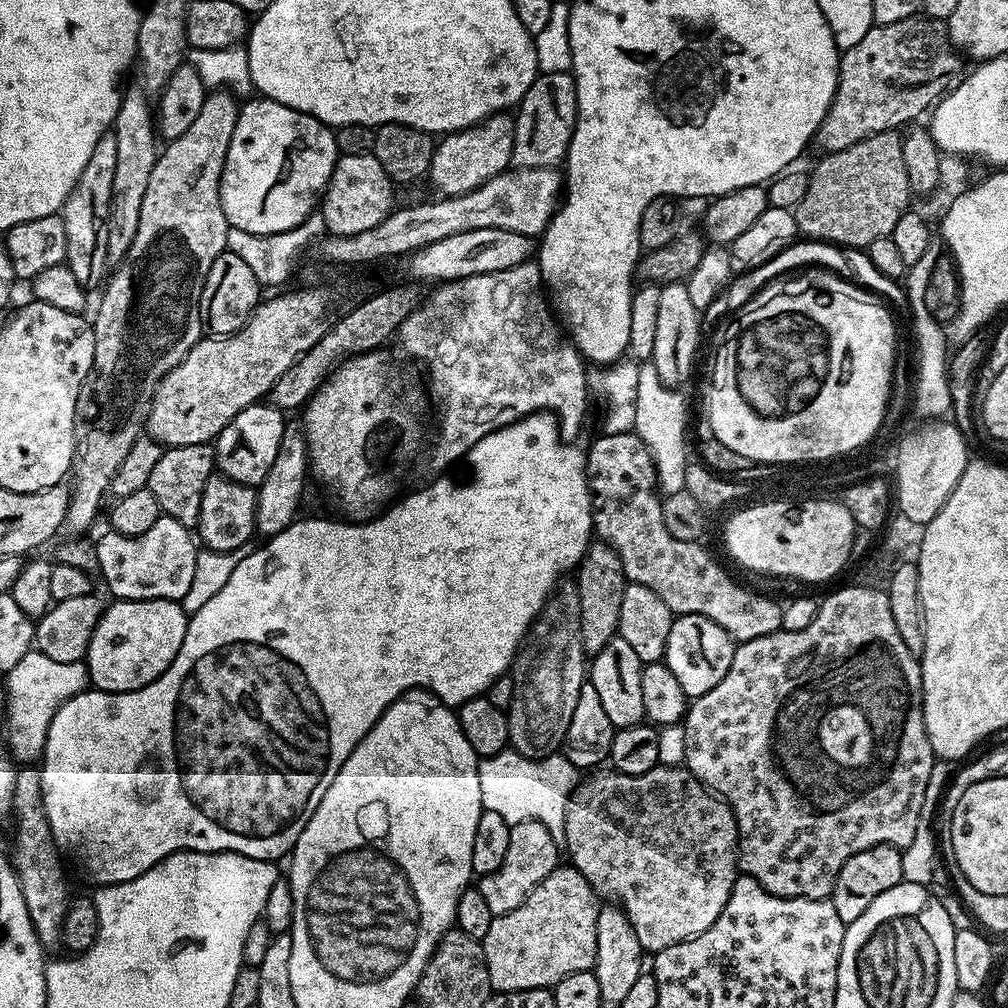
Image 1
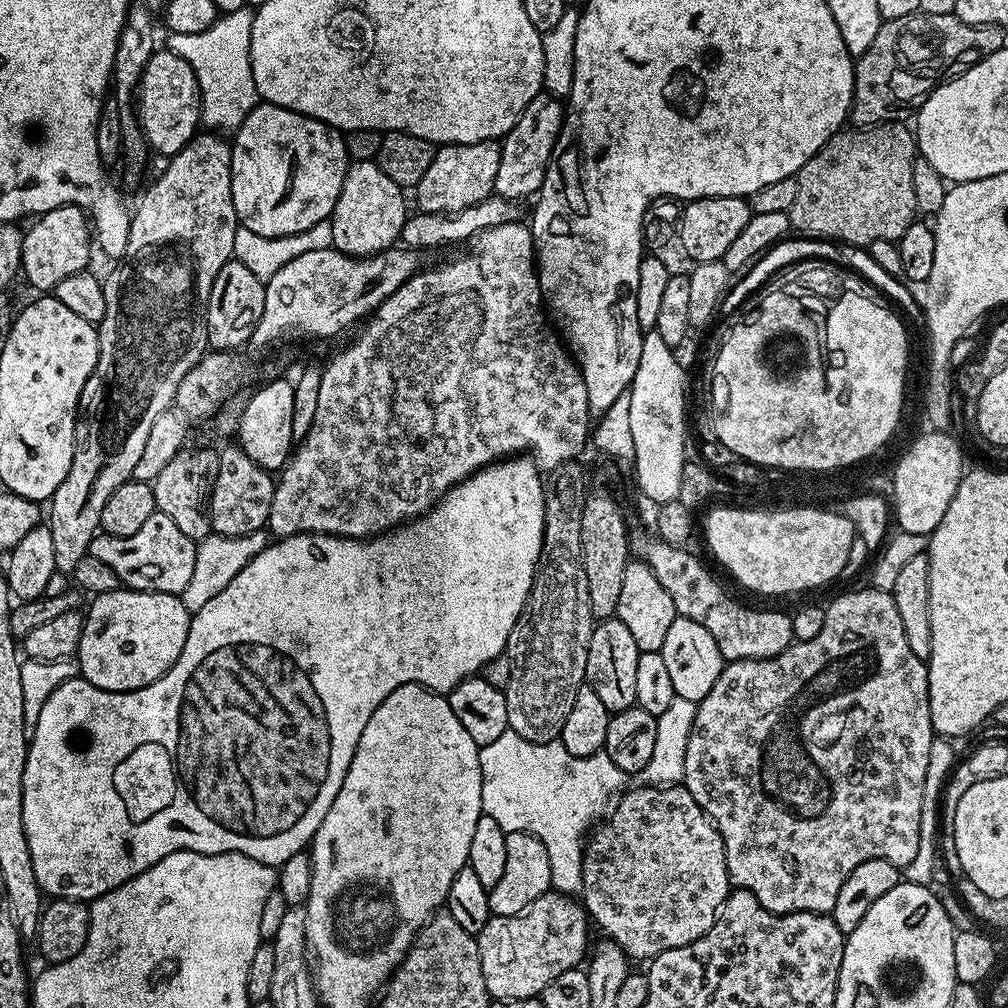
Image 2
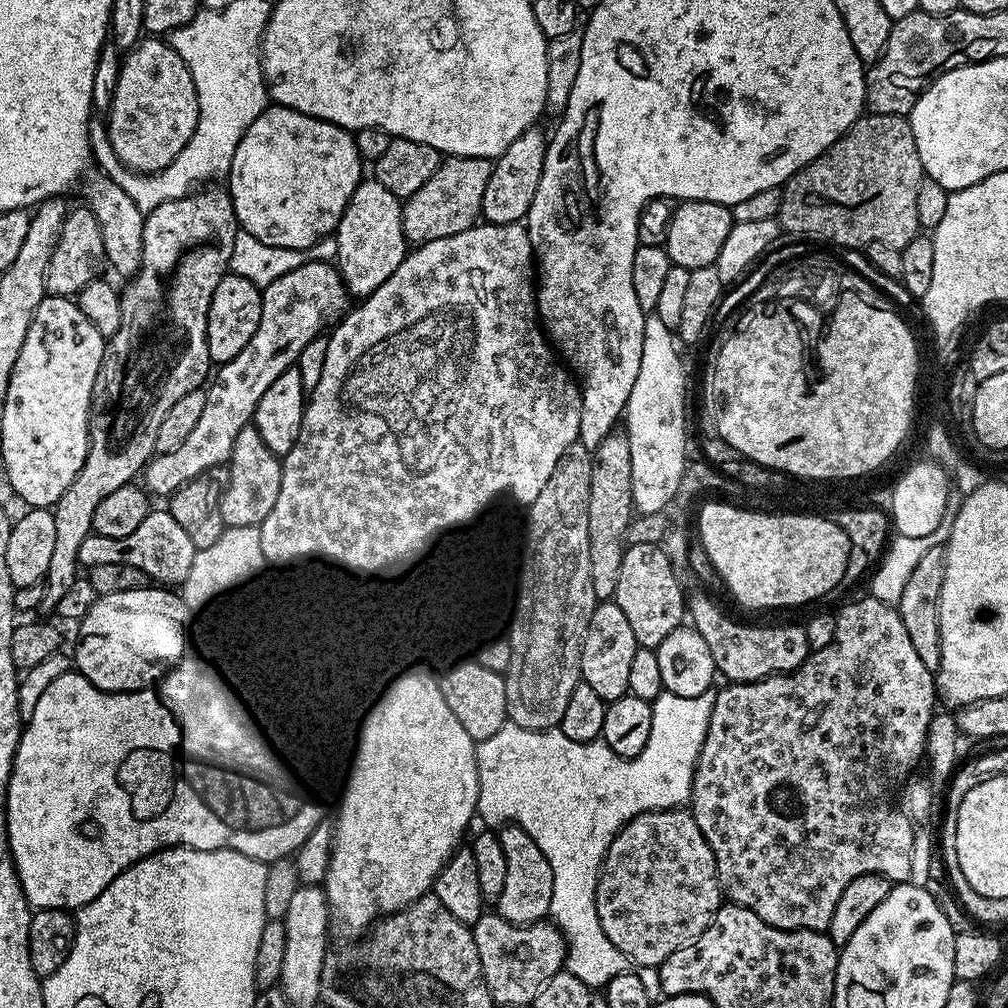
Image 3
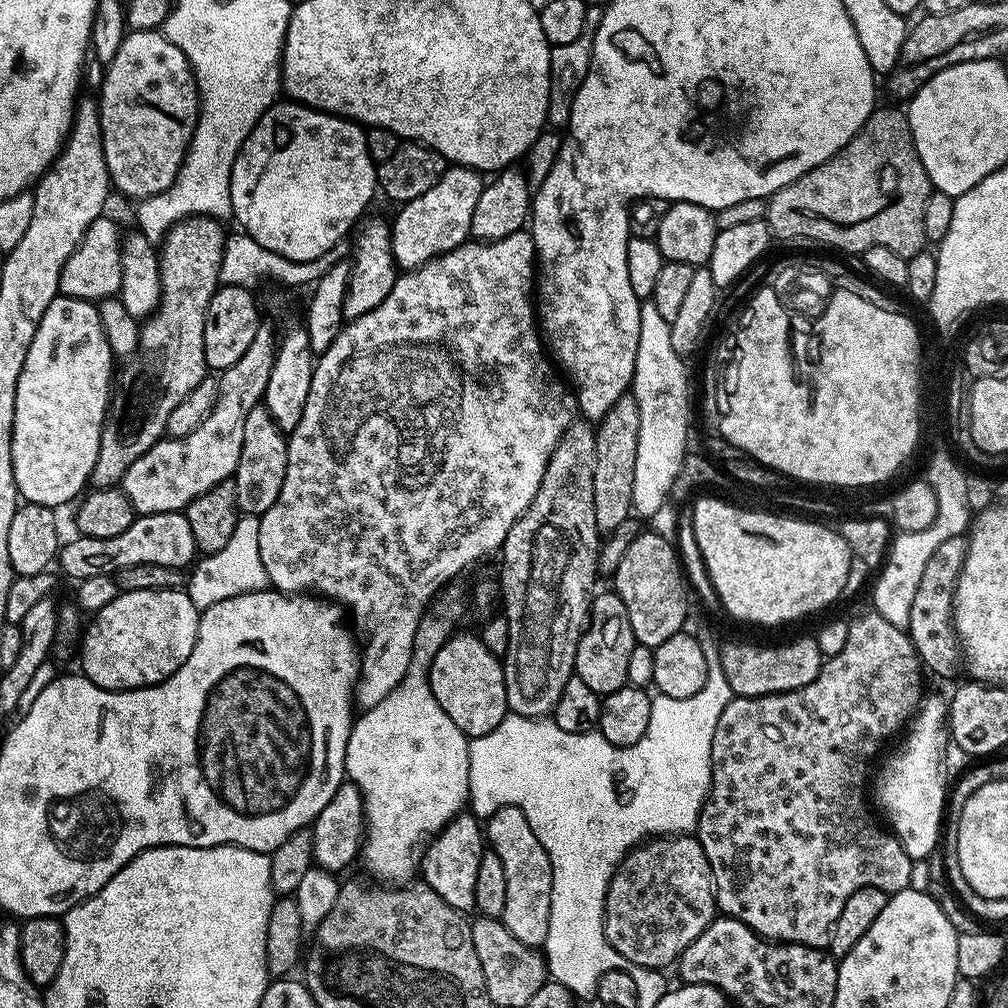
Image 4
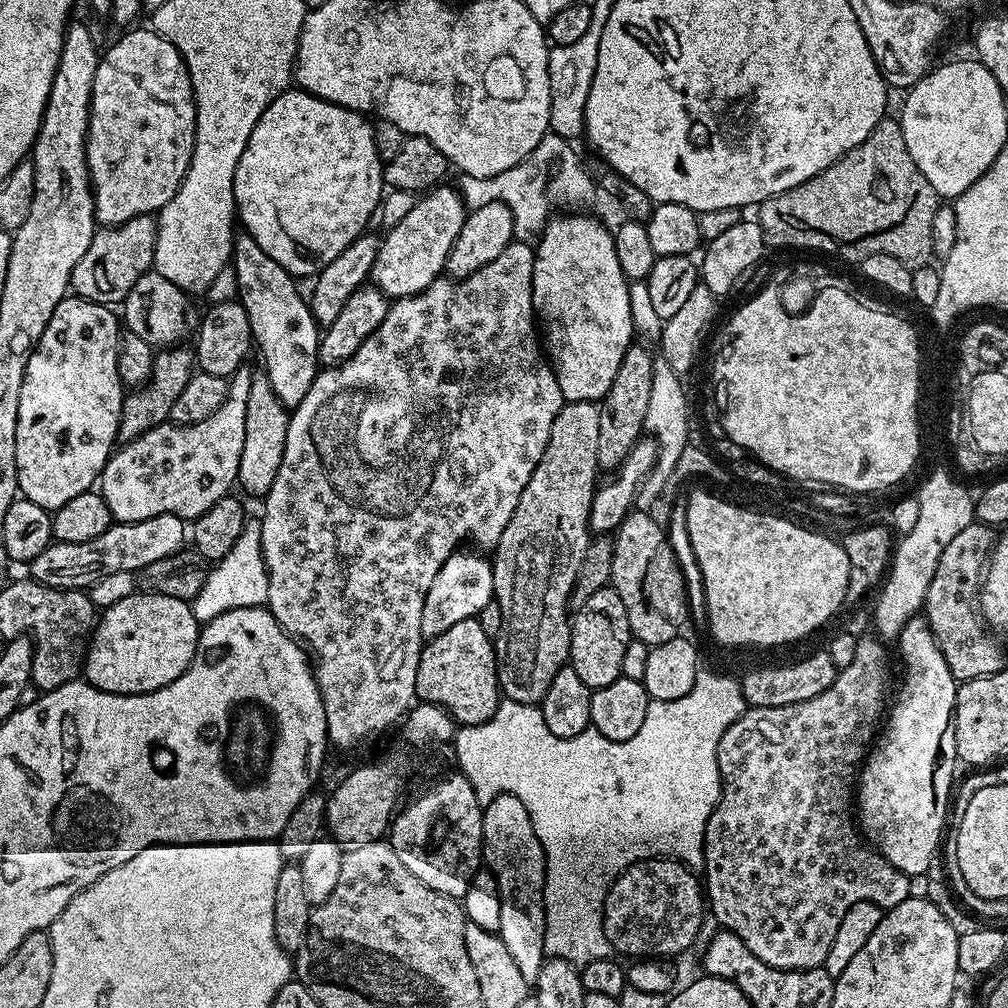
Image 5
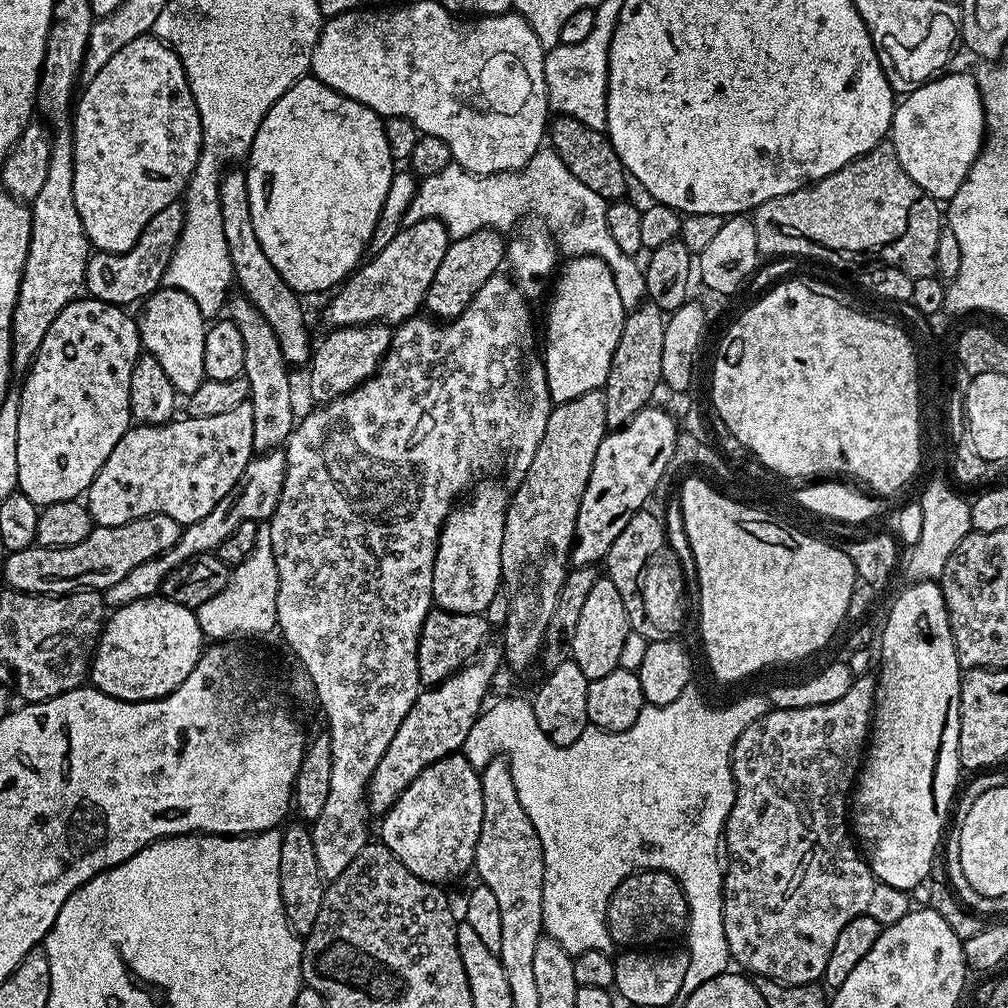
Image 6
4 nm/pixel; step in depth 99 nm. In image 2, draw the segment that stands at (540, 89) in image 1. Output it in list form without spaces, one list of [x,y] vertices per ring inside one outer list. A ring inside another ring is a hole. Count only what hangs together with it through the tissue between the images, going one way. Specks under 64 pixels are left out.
[[[551,94],[536,96],[534,102],[522,110],[522,118],[518,118],[500,144],[498,178],[494,178],[495,195],[504,200],[521,202],[527,196],[532,198],[539,193],[548,164],[552,161],[552,151],[560,137],[565,111],[565,105]]]

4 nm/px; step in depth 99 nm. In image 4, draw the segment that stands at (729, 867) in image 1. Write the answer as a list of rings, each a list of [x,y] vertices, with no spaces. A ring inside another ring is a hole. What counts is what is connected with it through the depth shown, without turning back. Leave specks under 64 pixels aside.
[[[692,834],[652,838],[633,848],[612,875],[604,899],[604,933],[610,946],[614,946],[629,965],[637,964],[640,968],[675,965],[686,946],[690,946],[690,942],[694,942],[694,938],[698,938],[698,934],[702,934],[702,930],[706,930],[708,923],[717,916],[710,862],[706,862],[700,841]]]

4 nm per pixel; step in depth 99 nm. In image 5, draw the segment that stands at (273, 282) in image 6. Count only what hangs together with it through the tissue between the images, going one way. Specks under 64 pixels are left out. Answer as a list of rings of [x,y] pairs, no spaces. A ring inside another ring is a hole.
[[[241,231],[232,241],[230,266],[236,271],[236,296],[250,318],[250,330],[255,347],[260,347],[263,367],[268,373],[274,392],[285,408],[296,409],[306,398],[320,364],[322,329],[312,316],[309,301],[300,293],[297,281],[249,232]]]

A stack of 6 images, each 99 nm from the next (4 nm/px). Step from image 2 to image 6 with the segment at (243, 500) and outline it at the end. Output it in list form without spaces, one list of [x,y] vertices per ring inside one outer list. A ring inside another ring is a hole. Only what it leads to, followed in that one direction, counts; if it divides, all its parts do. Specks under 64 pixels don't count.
[[[243,294],[233,295],[227,301],[226,316],[242,333],[243,376],[248,379],[248,399],[254,410],[254,449],[260,454],[279,449],[294,427],[292,411],[296,404],[292,401],[292,380],[288,377],[290,365],[284,361],[278,338],[274,338],[274,330],[270,330],[270,322],[266,322],[262,310],[258,310],[254,302],[250,302]]]

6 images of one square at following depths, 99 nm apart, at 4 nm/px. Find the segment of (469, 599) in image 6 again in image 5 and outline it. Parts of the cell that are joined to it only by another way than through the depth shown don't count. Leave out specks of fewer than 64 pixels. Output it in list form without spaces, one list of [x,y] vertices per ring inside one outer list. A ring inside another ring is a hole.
[[[457,550],[450,558],[446,558],[442,570],[438,570],[434,583],[430,586],[430,594],[426,594],[426,602],[422,606],[422,630],[420,631],[425,641],[438,638],[438,634],[446,634],[446,630],[450,630],[450,626],[458,622],[478,617],[483,607],[494,600],[491,559],[476,550],[464,551]]]

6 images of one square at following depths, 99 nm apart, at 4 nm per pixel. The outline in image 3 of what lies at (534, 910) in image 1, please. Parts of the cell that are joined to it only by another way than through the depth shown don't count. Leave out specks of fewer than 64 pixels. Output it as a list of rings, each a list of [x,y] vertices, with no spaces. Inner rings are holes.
[[[485,914],[478,922],[471,925],[474,946],[478,946],[478,958],[482,962],[482,974],[486,978],[486,986],[492,995],[493,1005],[524,1004],[531,1005],[532,999],[554,978],[554,974],[564,968],[564,948],[562,937],[555,924],[541,922],[539,924],[511,924],[499,914]]]

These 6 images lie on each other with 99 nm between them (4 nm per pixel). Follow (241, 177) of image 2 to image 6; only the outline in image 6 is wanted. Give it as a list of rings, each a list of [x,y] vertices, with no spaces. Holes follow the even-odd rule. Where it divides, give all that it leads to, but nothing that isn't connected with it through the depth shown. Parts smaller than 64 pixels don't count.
[[[311,74],[294,82],[262,118],[246,157],[250,218],[254,218],[254,230],[262,250],[266,250],[266,258],[296,293],[331,293],[361,267],[394,173],[384,122],[385,117],[370,110],[370,106],[330,90]]]

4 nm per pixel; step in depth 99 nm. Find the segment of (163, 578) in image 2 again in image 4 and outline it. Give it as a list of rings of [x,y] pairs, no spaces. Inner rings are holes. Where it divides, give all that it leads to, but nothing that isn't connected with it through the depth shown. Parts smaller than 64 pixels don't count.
[[[183,512],[137,515],[132,525],[122,530],[122,534],[114,534],[114,538],[77,535],[75,539],[69,544],[67,541],[58,552],[58,565],[73,582],[94,578],[94,574],[115,574],[126,566],[139,564],[157,564],[184,570],[197,555],[194,534],[190,534],[190,522],[186,522]]]

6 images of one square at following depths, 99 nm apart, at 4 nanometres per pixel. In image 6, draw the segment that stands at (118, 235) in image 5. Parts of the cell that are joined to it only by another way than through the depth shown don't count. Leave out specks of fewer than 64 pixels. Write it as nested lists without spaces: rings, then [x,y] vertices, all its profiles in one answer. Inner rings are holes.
[[[176,201],[158,210],[154,218],[146,226],[146,230],[138,238],[138,242],[125,252],[96,252],[89,255],[86,266],[84,287],[87,295],[93,300],[101,300],[107,304],[129,306],[137,300],[143,301],[159,290],[164,283],[164,275],[169,265],[173,250],[185,224],[183,201]]]

